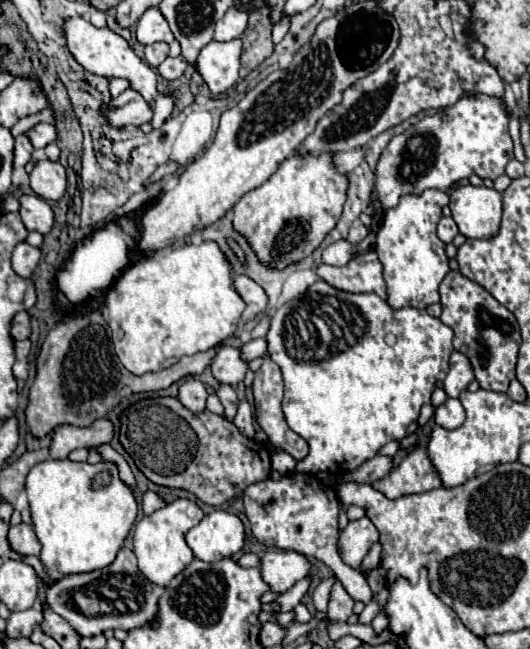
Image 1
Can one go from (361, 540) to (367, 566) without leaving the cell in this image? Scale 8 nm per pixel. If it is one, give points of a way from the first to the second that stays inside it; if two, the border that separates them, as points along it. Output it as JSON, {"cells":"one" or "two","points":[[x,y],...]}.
{"cells":"two","points":[[359,570],[369,549],[378,542]]}

